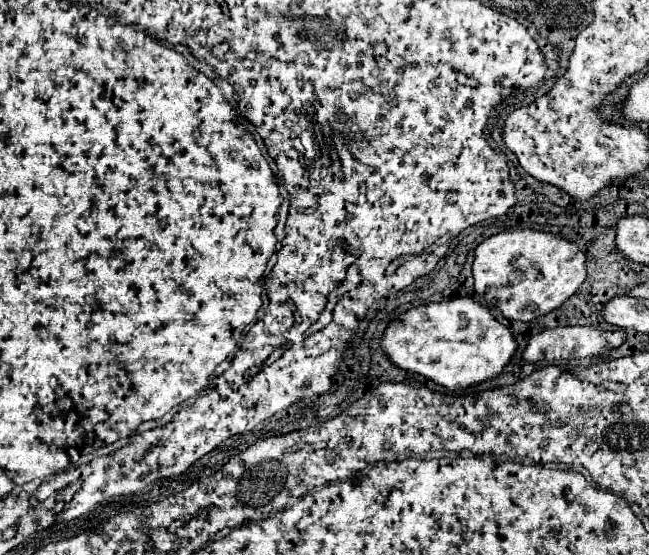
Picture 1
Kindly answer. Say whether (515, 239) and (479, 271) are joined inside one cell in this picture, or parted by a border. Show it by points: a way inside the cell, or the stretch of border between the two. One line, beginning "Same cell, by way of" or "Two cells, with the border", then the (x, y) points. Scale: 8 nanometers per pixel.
Same cell, by way of (478, 270)

